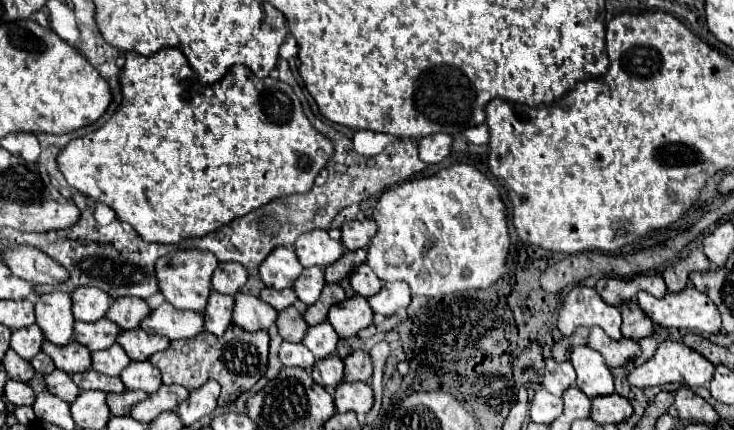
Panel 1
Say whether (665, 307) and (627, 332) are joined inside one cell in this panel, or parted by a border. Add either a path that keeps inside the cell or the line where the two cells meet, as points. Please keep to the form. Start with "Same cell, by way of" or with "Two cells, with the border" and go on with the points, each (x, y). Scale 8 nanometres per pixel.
Two cells, with the border (635, 299), (638, 301), (640, 308), (645, 312), (645, 315), (648, 316), (648, 318), (654, 323), (655, 326)

